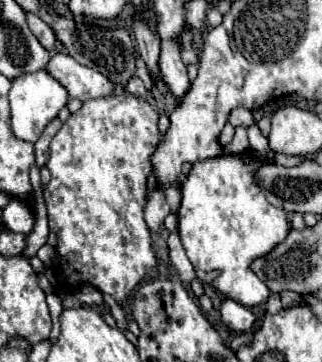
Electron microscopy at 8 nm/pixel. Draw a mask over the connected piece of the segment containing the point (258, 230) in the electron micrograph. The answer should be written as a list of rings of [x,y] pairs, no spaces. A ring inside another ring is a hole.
[[[215,156],[209,160],[201,160],[193,164],[193,170],[189,172],[187,180],[181,186],[181,208],[177,214],[179,220],[179,236],[185,246],[185,252],[193,266],[203,272],[213,272],[219,270],[221,274],[213,280],[213,286],[221,290],[227,298],[247,306],[263,306],[269,298],[269,288],[265,286],[263,280],[257,278],[257,274],[251,270],[251,262],[255,258],[261,258],[269,254],[285,236],[289,234],[289,222],[287,222],[287,212],[283,208],[275,208],[273,204],[267,202],[263,190],[255,184],[255,168],[263,160],[253,156],[251,164],[245,164],[239,156]]]

